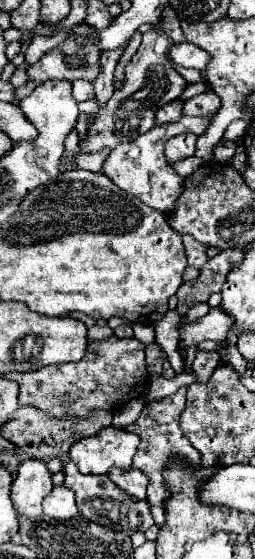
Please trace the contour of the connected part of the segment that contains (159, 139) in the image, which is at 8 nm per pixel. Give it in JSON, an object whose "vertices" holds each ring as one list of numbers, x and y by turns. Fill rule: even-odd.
{"vertices":[[182,115,174,123,156,125,156,127,152,127,152,131,132,139,132,143,122,143,120,147,116,147,108,155,108,159,104,163,104,175,110,177,114,185,118,185,120,189,124,189,130,195,138,197,146,205,150,205,150,207,154,207,154,209,158,209,162,213,170,213,174,209,174,205,176,205,176,199,184,191,184,179,164,159,164,143,166,143,168,137,174,137,186,132,200,136,210,127,210,123,212,123,210,117,204,119,204,117]]}

